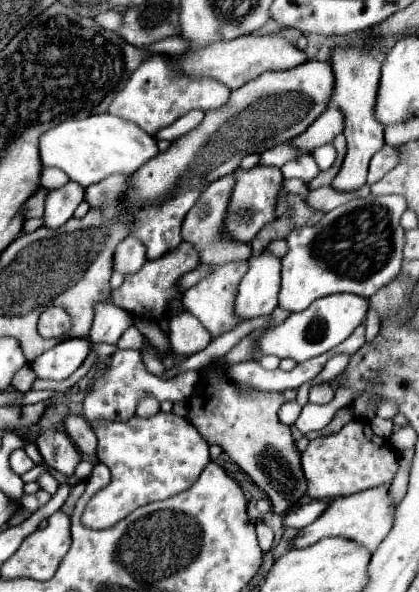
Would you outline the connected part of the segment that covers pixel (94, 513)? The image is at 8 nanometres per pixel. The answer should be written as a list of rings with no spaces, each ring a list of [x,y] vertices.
[[[159,411],[151,417],[133,415],[127,421],[99,419],[91,423],[91,429],[99,439],[97,459],[109,467],[111,483],[95,493],[83,511],[81,519],[89,529],[107,529],[137,507],[189,489],[211,461],[203,435],[185,417],[175,413]]]

